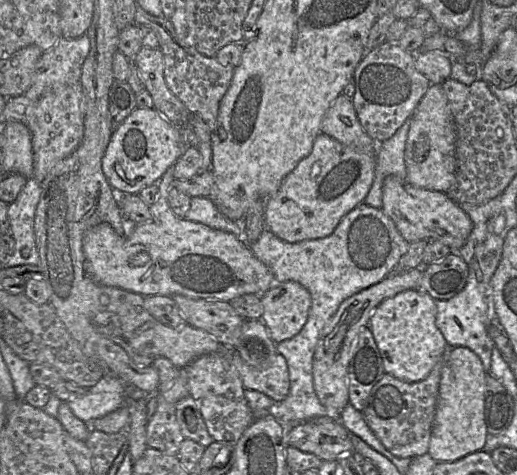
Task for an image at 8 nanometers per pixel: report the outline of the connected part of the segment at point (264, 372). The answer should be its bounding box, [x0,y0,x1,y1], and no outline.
[219,343,289,402]

